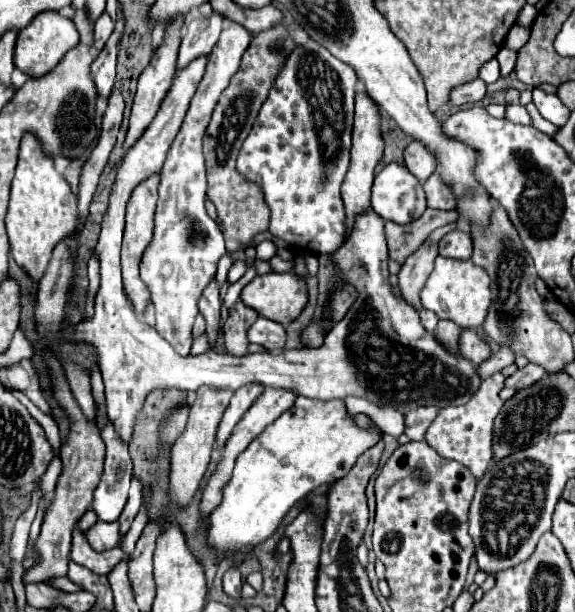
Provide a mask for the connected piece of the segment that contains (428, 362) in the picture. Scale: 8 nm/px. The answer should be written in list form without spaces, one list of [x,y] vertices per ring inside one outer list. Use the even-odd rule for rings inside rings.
[[[208,57],[192,61],[180,77],[174,77],[174,83],[164,97],[160,111],[154,121],[148,125],[140,141],[124,155],[118,169],[110,205],[102,221],[100,239],[96,253],[100,255],[100,289],[94,301],[94,317],[80,323],[74,333],[66,331],[66,339],[88,341],[96,347],[100,359],[100,371],[106,387],[106,405],[108,419],[112,421],[120,439],[128,445],[134,433],[136,417],[144,405],[146,395],[156,389],[182,389],[196,391],[202,385],[214,389],[240,389],[250,383],[262,387],[286,389],[296,395],[314,397],[314,399],[344,399],[348,395],[364,397],[374,405],[390,407],[408,407],[408,405],[464,405],[472,393],[480,387],[480,377],[476,377],[474,365],[462,357],[448,353],[432,333],[428,333],[418,317],[418,311],[408,305],[402,297],[394,295],[392,285],[388,285],[388,249],[384,237],[384,219],[368,209],[358,213],[354,227],[344,245],[330,253],[330,263],[342,273],[342,277],[358,291],[354,305],[348,309],[346,317],[338,321],[330,333],[324,337],[324,343],[316,349],[302,347],[296,351],[278,351],[278,353],[254,353],[244,357],[226,357],[226,353],[202,353],[196,357],[178,355],[168,341],[164,341],[158,331],[138,319],[130,301],[126,299],[120,273],[120,243],[124,231],[124,207],[126,201],[144,177],[160,173],[166,153],[186,117],[190,99],[196,93],[196,87],[204,75]]]

